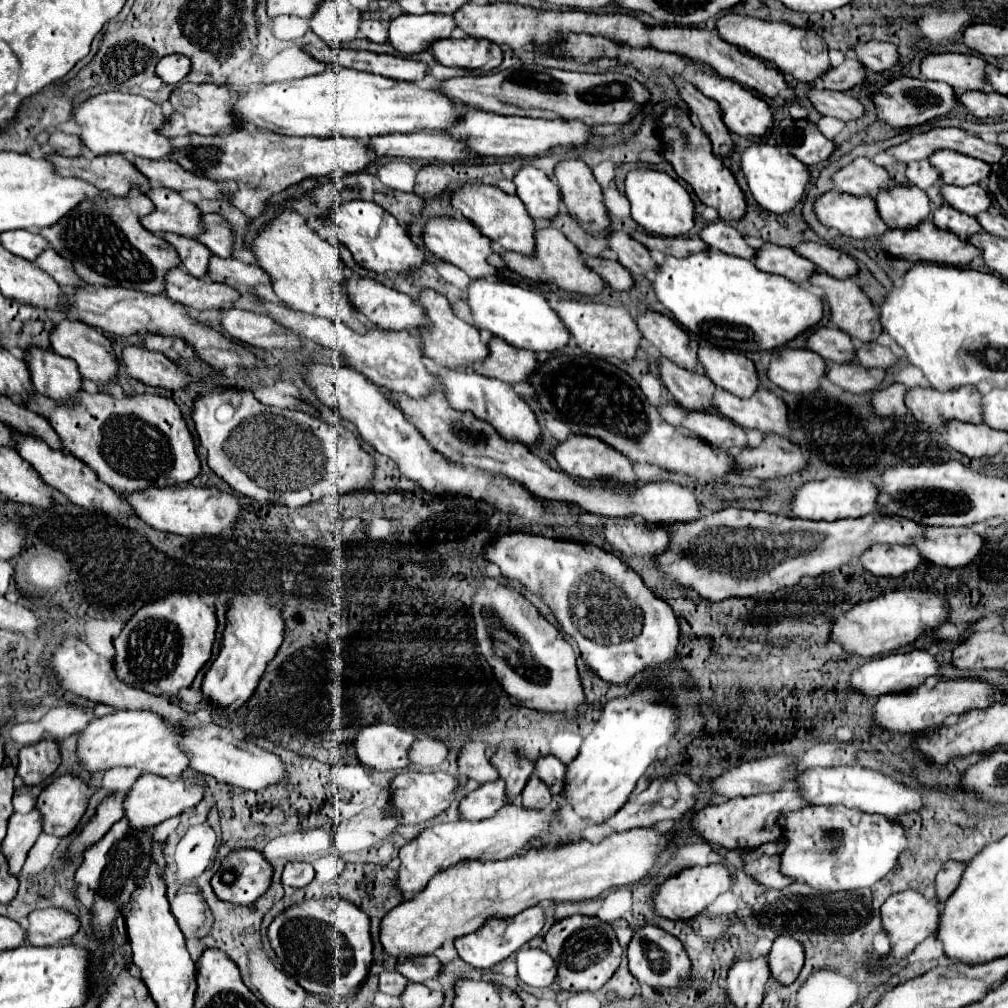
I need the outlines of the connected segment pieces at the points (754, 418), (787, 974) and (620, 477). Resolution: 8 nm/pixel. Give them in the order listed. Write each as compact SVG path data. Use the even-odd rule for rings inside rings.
M719 388L713 402L715 410L741 428L755 428L777 436L787 434L787 406L767 388L759 388L751 398L739 398Z
M787 936L775 938L769 952L769 970L771 978L779 984L791 984L797 980L803 968L803 946Z
M571 436L569 440L561 442L553 452L555 452L555 460L559 462L559 468L565 474L579 478L579 480L609 478L609 480L617 480L623 486L635 486L639 480L627 456L623 456L621 452L615 452L615 448L611 448L609 444L603 444L601 440L591 438L591 436Z

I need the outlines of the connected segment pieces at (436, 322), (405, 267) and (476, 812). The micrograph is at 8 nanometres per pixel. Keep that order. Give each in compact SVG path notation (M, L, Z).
M423 290L419 302L425 304L427 316L433 322L431 328L421 330L423 352L427 358L431 358L441 368L459 368L459 370L467 370L471 364L483 362L483 358L489 354L489 348L479 340L479 332L475 326L471 326L465 320L455 316L453 306L445 296L441 296L433 290Z
M365 200L341 202L331 212L329 224L339 228L337 238L351 250L355 262L377 274L385 274L385 272L405 274L413 268L419 268L425 262L425 254L413 244L407 230L389 212L379 208L379 204L371 204Z
M495 780L495 782L483 784L477 790L469 792L461 800L459 812L461 812L461 818L477 822L477 820L485 820L485 818L495 816L495 812L501 806L507 806L505 784L503 784L503 780Z

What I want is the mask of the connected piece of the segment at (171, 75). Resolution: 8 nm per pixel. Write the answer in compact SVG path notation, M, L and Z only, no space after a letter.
M171 54L159 60L157 76L165 84L179 84L191 72L191 60L183 54Z

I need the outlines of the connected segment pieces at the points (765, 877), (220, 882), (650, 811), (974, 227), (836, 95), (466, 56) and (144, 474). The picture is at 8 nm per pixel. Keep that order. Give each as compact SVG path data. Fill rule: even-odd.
M767 842L759 848L747 848L743 852L745 874L763 888L785 888L791 884L787 876L779 872L779 842Z
M255 848L229 852L219 872L211 878L215 894L233 904L253 904L271 882L271 864Z
M673 774L669 778L653 780L643 792L639 792L631 802L627 802L615 816L605 820L603 824L613 832L631 830L637 826L653 826L661 820L681 820L685 812L689 812L695 804L695 782L685 774Z
M941 206L933 212L931 216L931 222L935 222L935 226L939 226L941 230L945 232L953 232L961 238L967 238L967 236L973 236L973 234L979 234L983 228L979 228L977 224L977 218L969 216L969 214L963 214L951 206Z
M811 88L809 100L823 116L833 116L843 122L859 120L865 116L865 106L859 102L859 98L855 98L851 94Z
M443 38L433 46L433 56L443 66L459 66L465 70L491 72L503 62L501 46L479 38Z
M79 392L75 406L53 408L47 420L59 434L63 446L93 468L115 492L129 494L147 488L187 484L201 472L193 436L187 430L179 406L171 398L143 394L119 400L105 392Z

